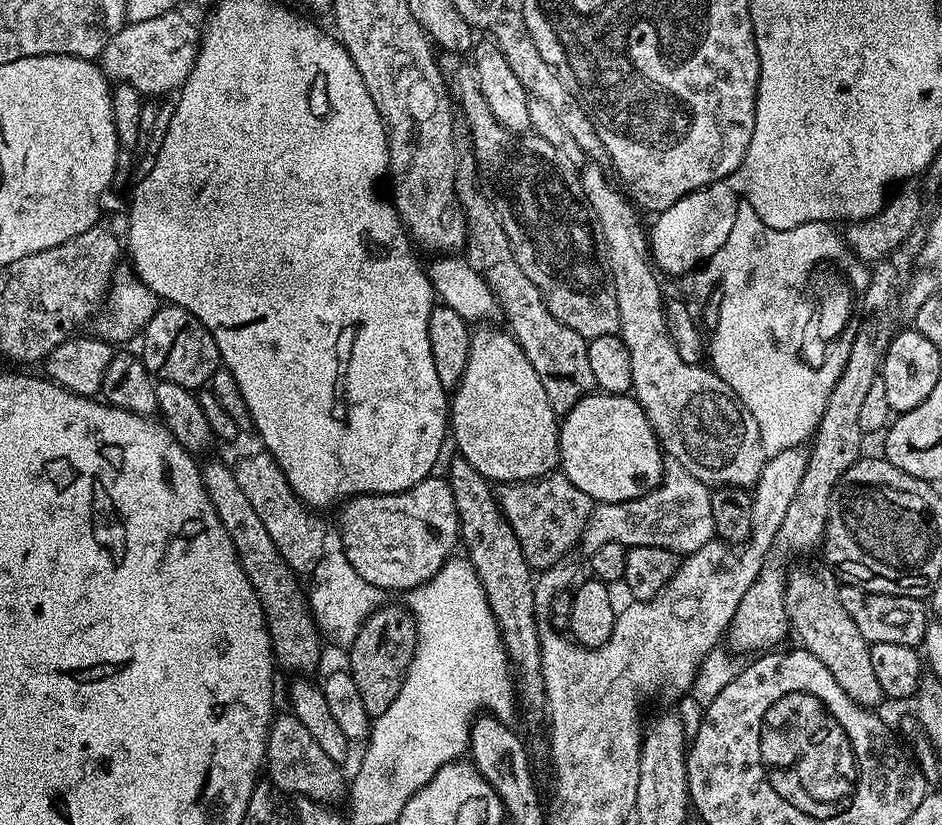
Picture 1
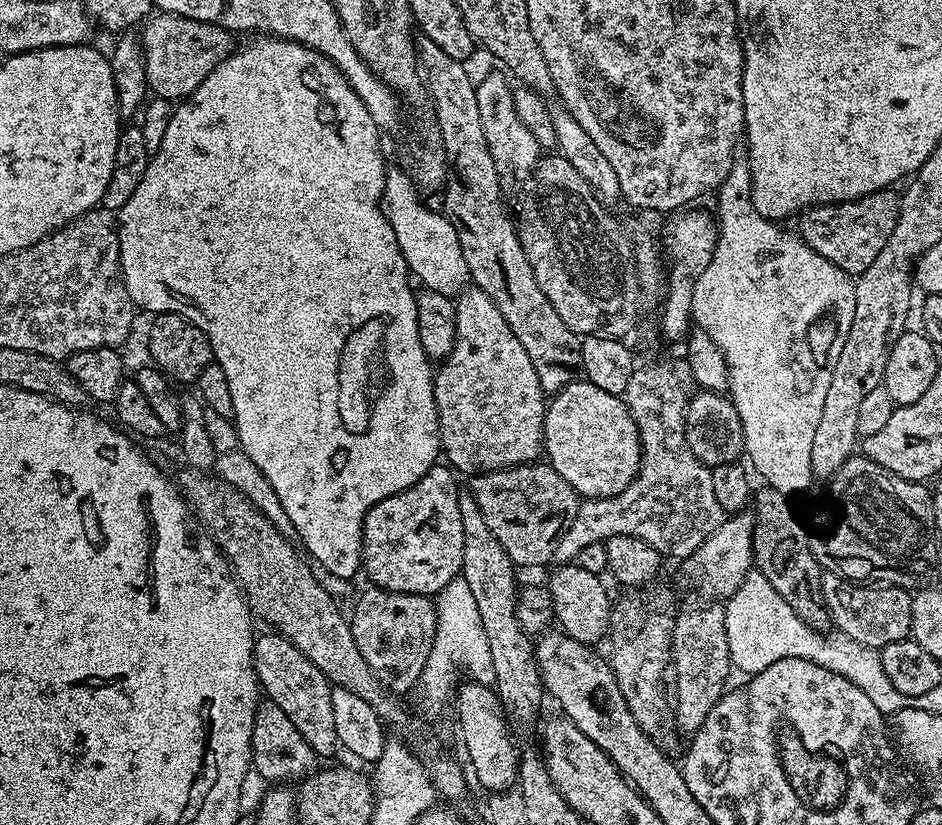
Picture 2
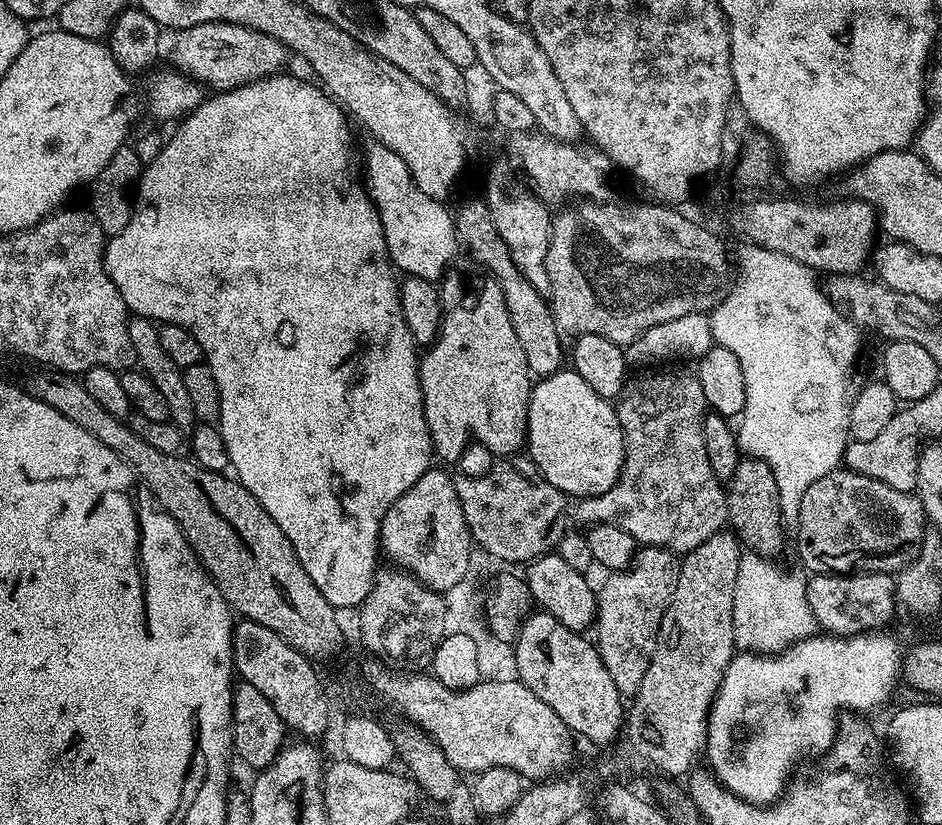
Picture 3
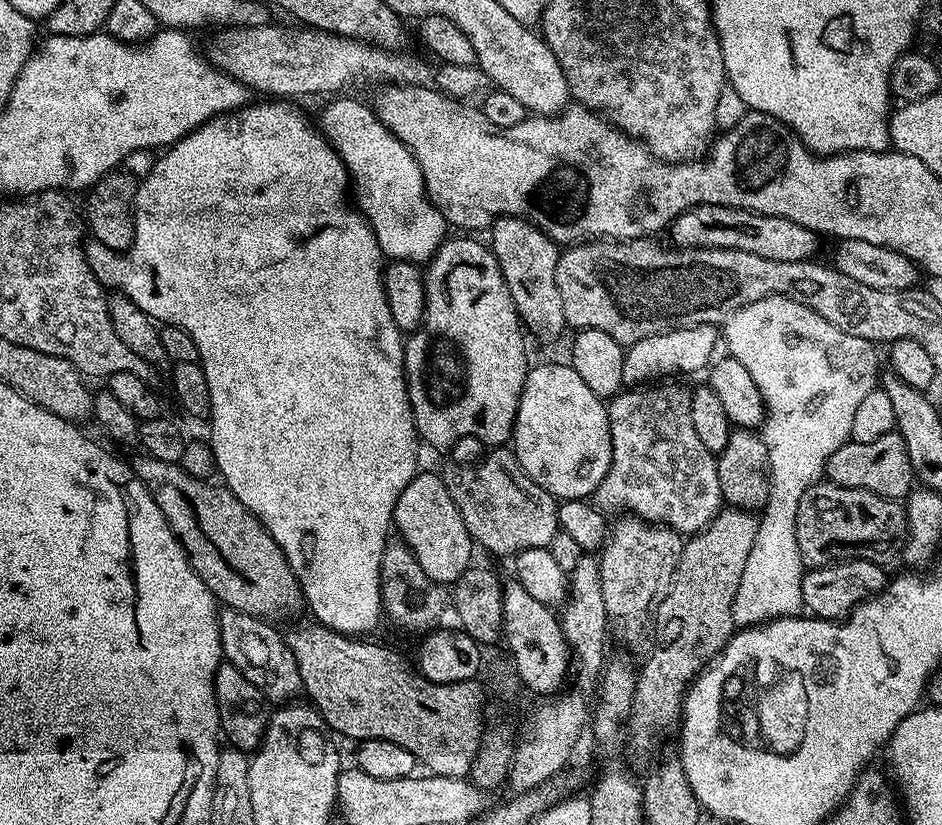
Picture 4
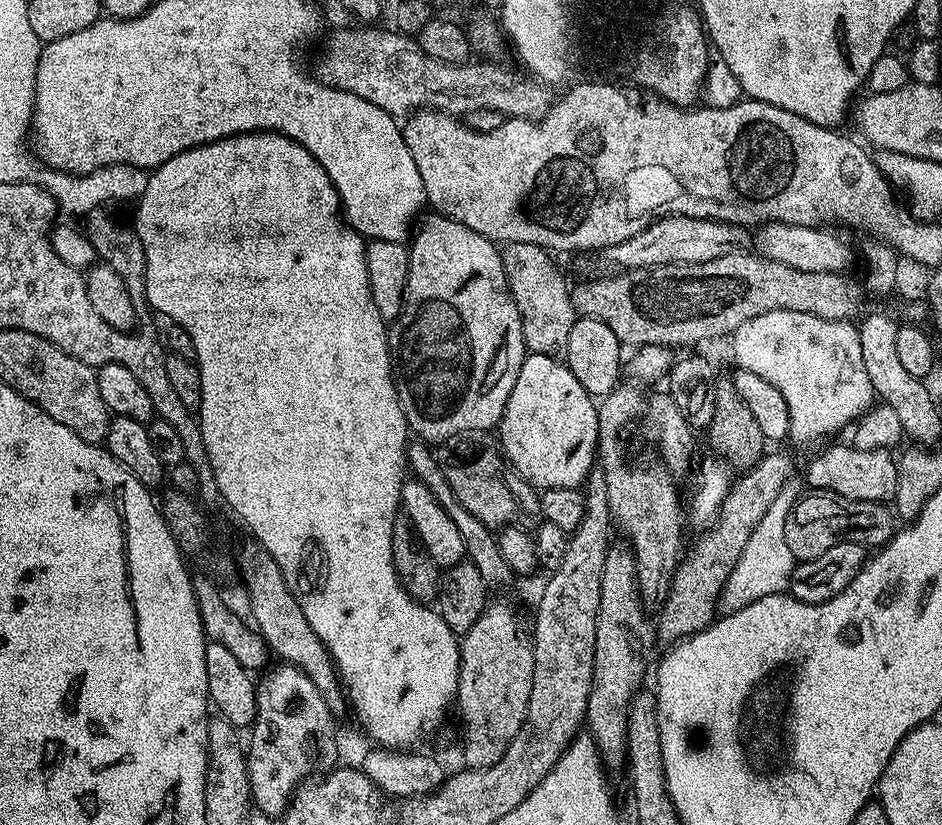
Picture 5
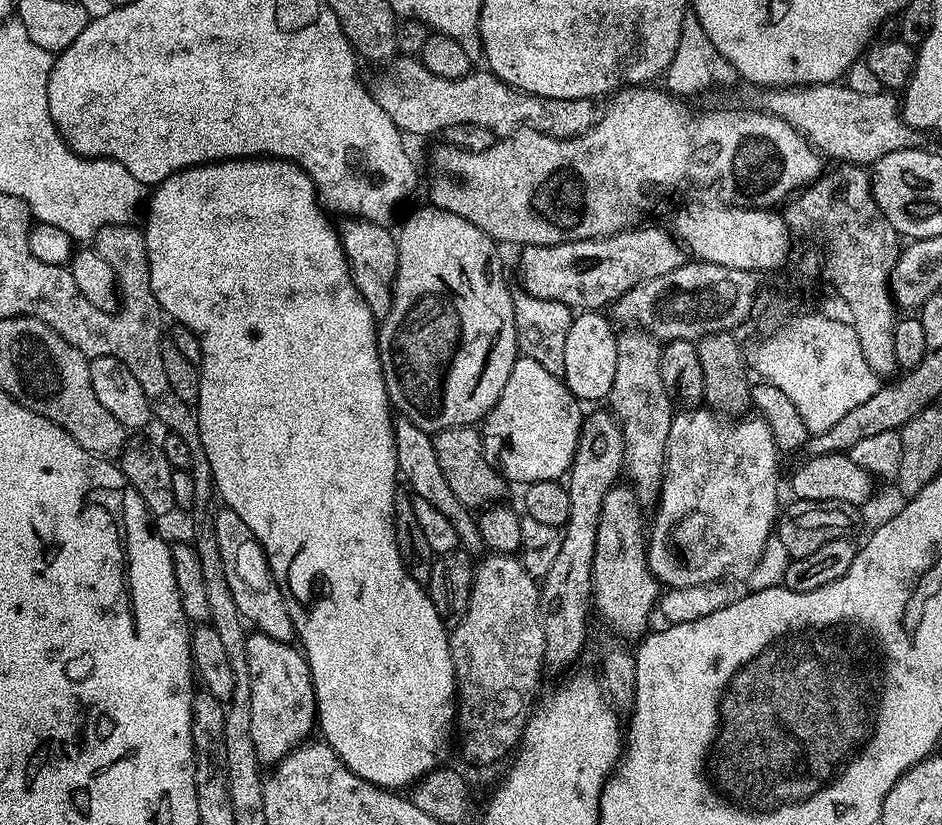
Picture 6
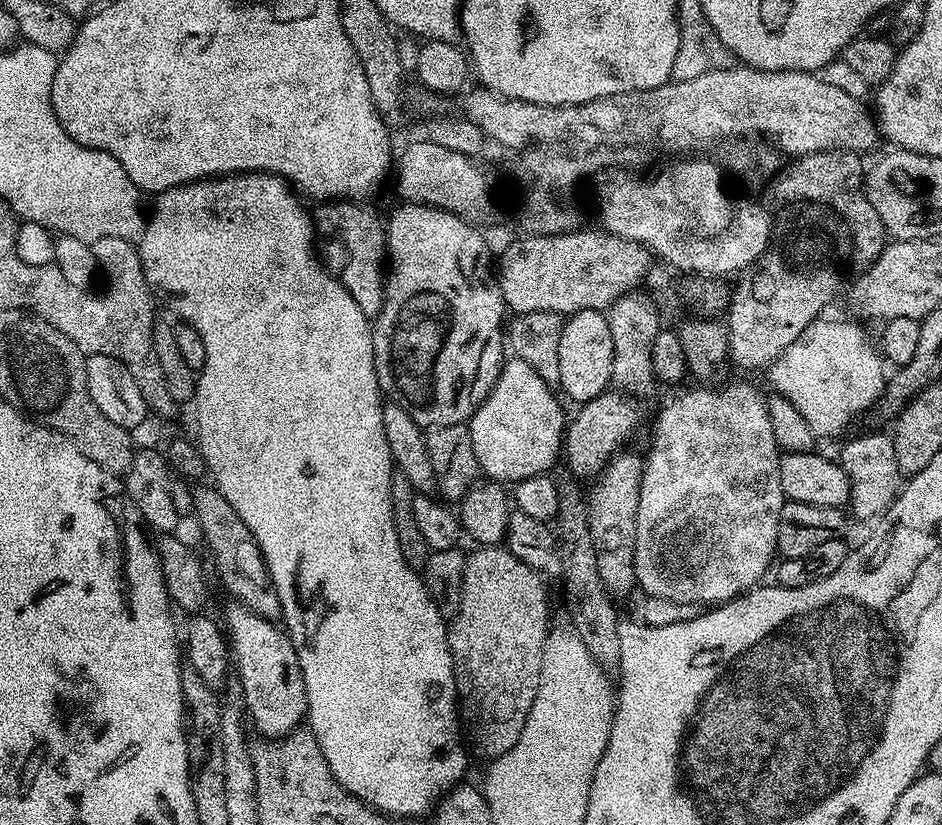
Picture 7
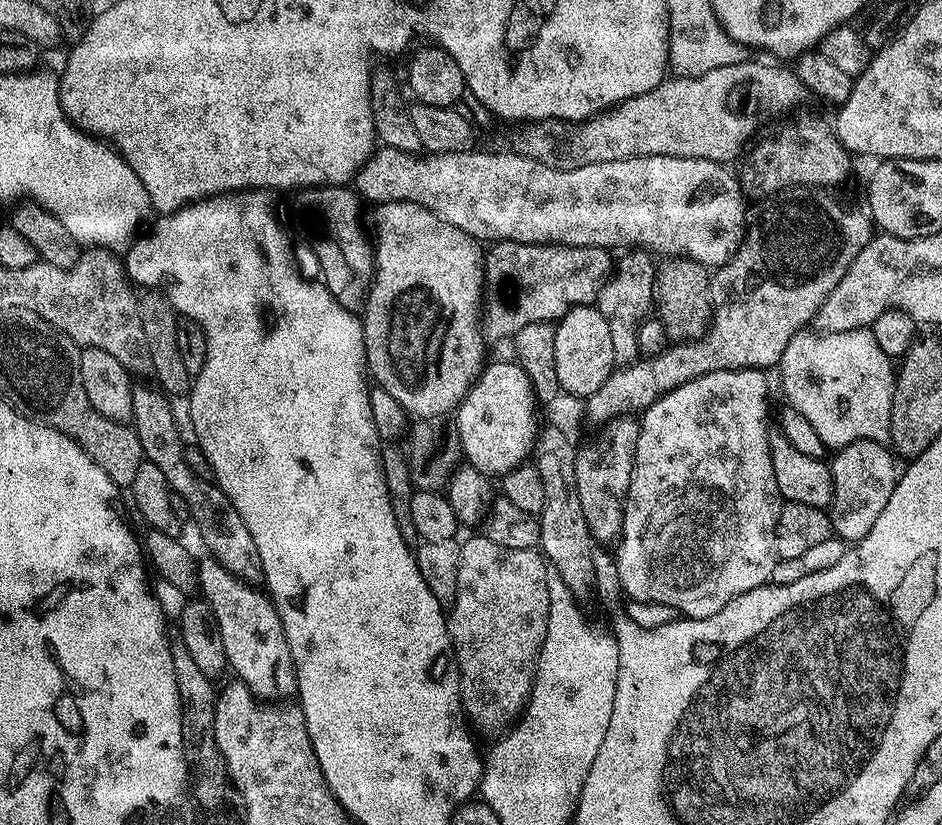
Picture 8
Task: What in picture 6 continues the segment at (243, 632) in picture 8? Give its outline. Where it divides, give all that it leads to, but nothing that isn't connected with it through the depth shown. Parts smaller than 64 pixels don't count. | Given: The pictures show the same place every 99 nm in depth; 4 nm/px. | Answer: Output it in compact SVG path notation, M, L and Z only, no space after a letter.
M252 634L246 642L250 670L250 734L261 765L275 766L309 739L317 727L316 695L308 661L299 647Z

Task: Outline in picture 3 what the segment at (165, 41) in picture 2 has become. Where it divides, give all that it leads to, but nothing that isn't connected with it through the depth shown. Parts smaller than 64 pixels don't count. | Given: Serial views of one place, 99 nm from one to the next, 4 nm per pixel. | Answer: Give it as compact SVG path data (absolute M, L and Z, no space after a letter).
M206 22L177 31L172 44L172 60L175 71L183 72L197 84L208 90L228 92L243 84L277 75L290 59L290 53L282 42L270 38L253 28L241 24Z

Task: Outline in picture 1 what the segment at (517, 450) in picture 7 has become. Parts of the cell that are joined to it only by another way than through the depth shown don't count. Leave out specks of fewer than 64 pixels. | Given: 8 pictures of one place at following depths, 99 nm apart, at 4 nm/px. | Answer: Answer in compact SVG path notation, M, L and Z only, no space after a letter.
M593 394L584 396L569 412L563 413L560 426L560 463L564 476L578 486L594 502L622 503L638 499L655 490L663 476L666 456L656 439L642 406L635 396L625 394Z

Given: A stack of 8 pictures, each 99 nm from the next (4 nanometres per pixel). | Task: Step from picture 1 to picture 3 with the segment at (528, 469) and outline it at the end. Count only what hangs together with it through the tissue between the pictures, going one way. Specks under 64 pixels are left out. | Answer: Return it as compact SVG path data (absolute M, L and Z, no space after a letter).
M459 260L445 271L439 281L444 321L440 323L436 341L425 351L428 353L419 357L424 417L430 430L432 451L439 459L441 456L445 460L445 465L454 463L463 454L471 436L482 447L489 448L493 457L507 458L519 453L528 438L528 403L534 387L534 377L528 369L518 334L514 334L499 282L475 260Z

